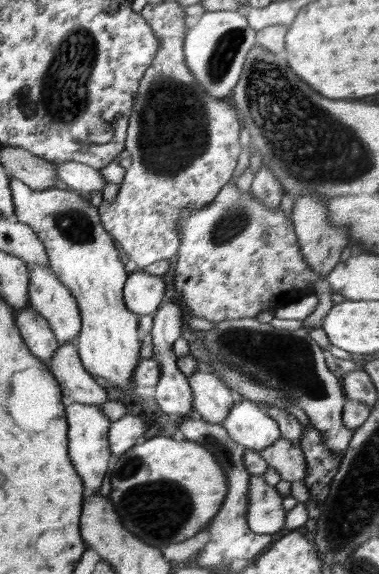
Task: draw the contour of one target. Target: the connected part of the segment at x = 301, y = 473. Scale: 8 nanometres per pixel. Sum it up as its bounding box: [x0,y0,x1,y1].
[258,437,308,482]

